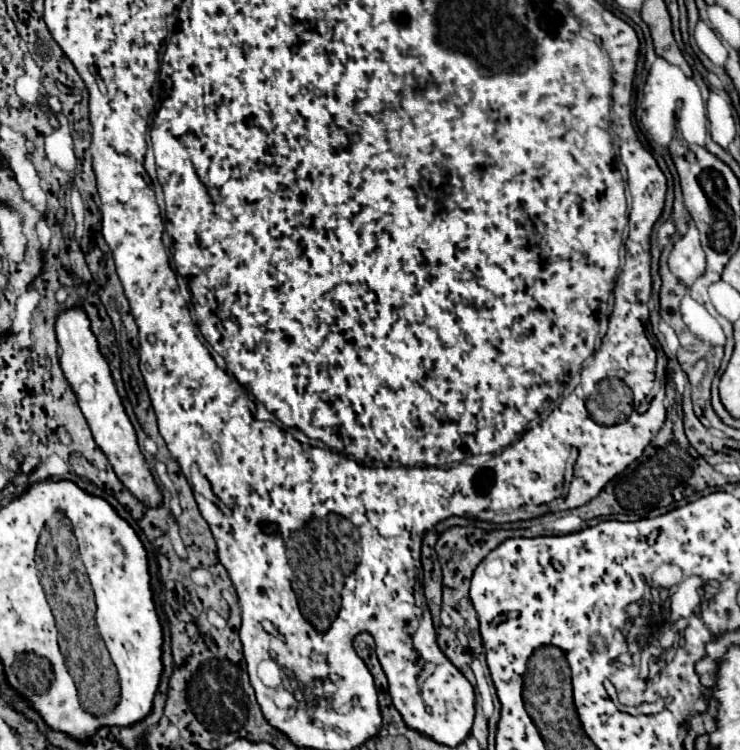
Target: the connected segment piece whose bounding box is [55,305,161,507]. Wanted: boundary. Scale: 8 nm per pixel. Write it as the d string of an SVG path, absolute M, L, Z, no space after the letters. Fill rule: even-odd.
M75 305L71 309L63 309L57 313L55 319L55 333L57 333L57 345L59 345L59 365L69 381L73 393L77 395L79 407L93 431L95 443L101 447L101 451L107 455L109 463L115 469L115 475L119 481L145 505L159 505L161 503L161 491L153 481L153 475L145 463L145 457L139 451L135 429L121 405L121 397L115 389L109 363L99 351L97 339L91 331L91 321L81 305Z

